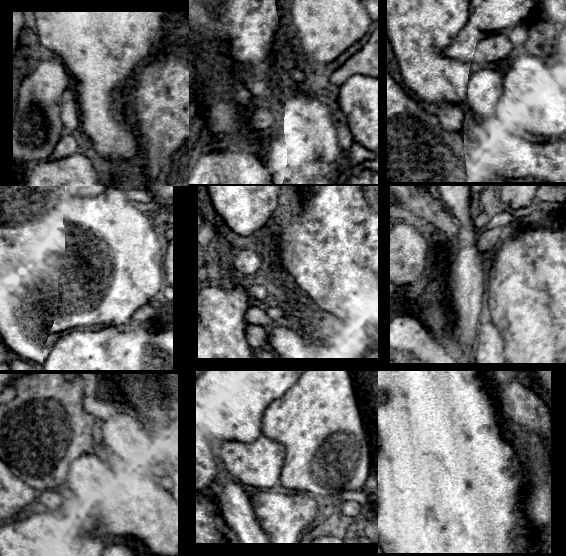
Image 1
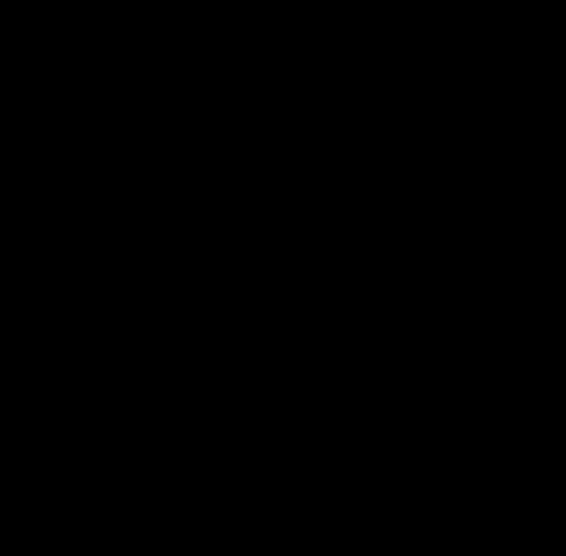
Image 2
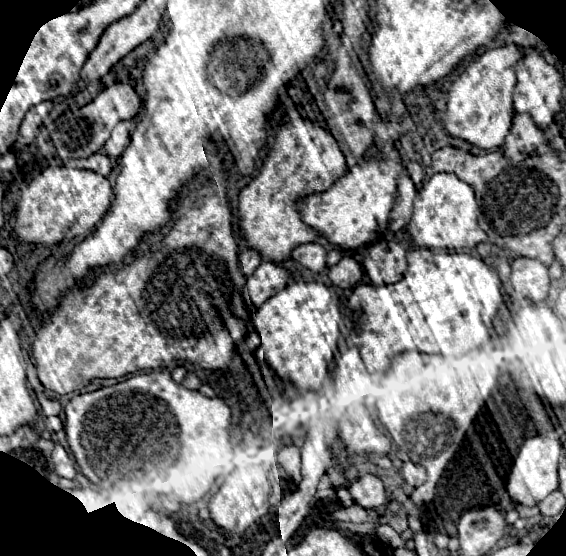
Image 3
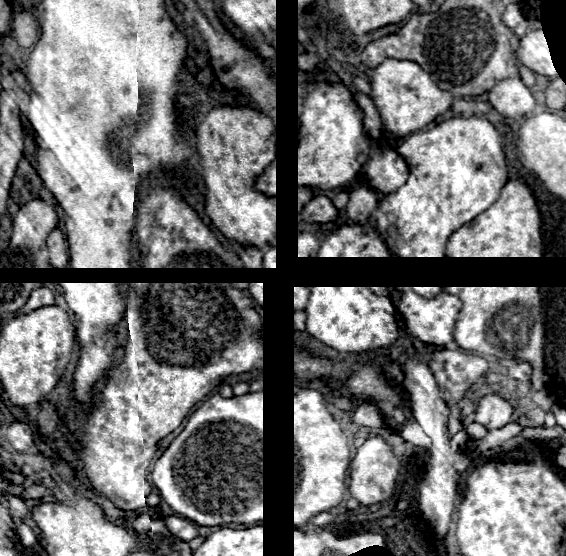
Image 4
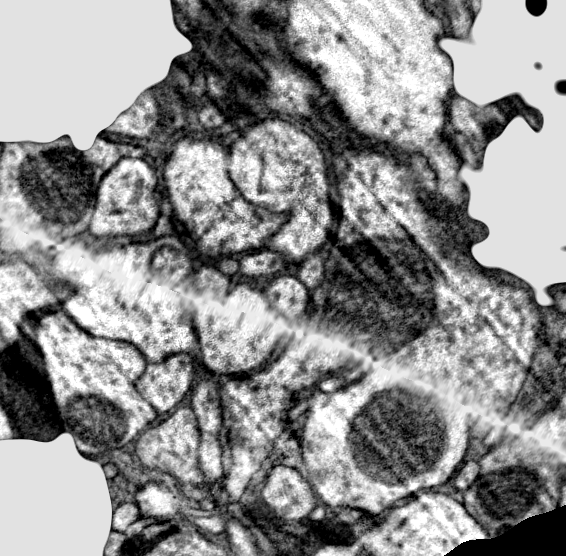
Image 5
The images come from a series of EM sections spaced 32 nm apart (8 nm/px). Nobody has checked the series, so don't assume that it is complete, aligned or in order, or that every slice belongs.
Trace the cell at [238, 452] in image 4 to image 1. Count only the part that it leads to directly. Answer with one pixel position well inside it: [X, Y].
[95, 262]

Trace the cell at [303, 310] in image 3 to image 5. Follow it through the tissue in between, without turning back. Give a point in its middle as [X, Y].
[237, 328]

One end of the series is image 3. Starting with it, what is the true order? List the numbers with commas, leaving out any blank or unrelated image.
3, 4, 1, 5

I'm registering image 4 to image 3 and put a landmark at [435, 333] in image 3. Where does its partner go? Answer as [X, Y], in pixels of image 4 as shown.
[466, 200]

